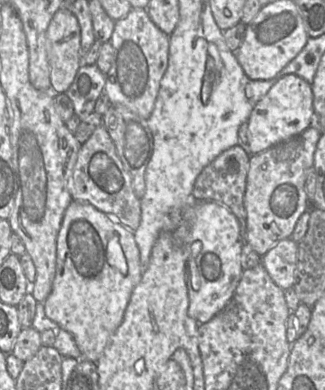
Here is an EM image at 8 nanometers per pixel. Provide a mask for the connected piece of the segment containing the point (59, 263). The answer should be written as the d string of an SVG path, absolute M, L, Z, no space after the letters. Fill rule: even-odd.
M72 200L64 213L57 236L56 275L52 291L44 301L45 314L73 336L81 359L97 362L122 323L132 292L141 281L142 274L143 266L134 233L91 204Z

